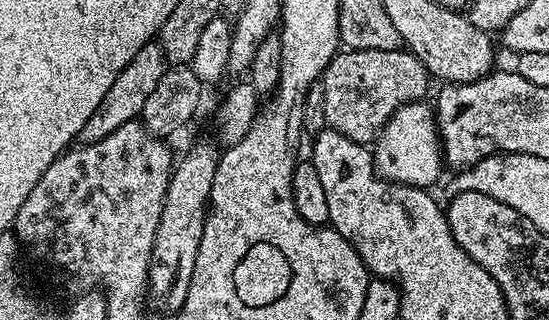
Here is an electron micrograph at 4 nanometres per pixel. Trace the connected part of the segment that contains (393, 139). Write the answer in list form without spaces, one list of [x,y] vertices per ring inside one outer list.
[[[420,101],[401,106],[378,135],[372,150],[374,168],[386,181],[430,188],[437,180],[438,173],[444,170],[442,143],[438,136],[438,119],[435,111],[431,107],[429,110],[426,105],[425,101]]]

